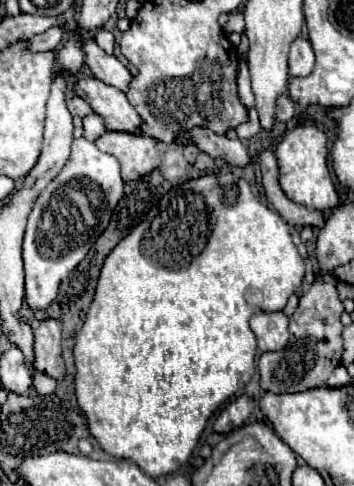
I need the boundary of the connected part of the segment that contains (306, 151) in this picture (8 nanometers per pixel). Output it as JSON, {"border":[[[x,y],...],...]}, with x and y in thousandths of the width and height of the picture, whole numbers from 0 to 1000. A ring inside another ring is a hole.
{"border":[[[842,257],[802,278],[802,286],[780,302],[785,327],[785,372],[797,393],[819,414],[853,422],[864,430],[893,430],[932,438],[955,422],[955,397],[938,377],[927,340],[921,340],[927,307],[921,307],[921,274],[887,257]]]}

